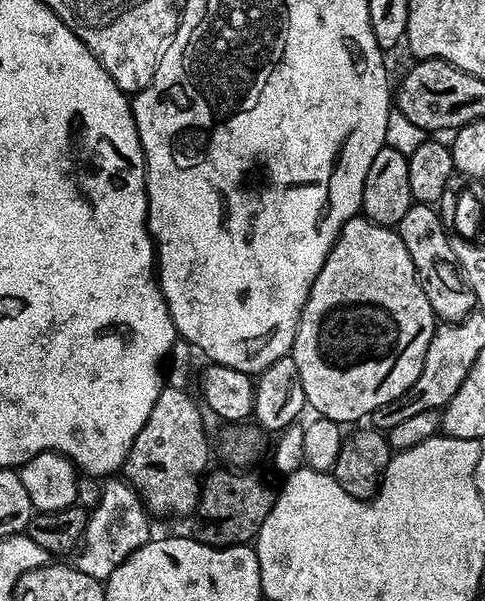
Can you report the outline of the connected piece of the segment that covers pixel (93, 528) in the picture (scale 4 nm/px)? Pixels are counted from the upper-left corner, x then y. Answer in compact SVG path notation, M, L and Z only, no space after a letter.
M123 479L108 480L104 484L99 504L90 510L85 544L77 553L77 568L85 571L85 575L93 575L93 579L106 582L107 577L113 575L117 567L121 567L129 554L152 540L150 520L152 521L152 518L148 514L147 506L133 486Z

